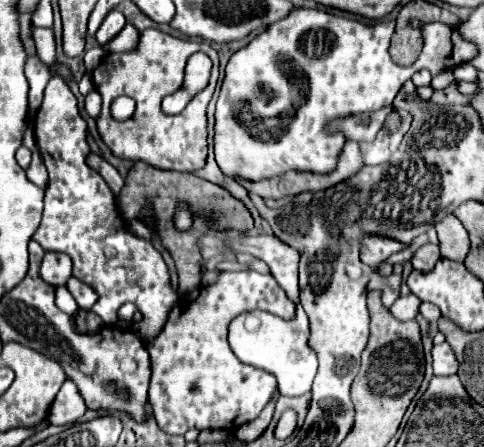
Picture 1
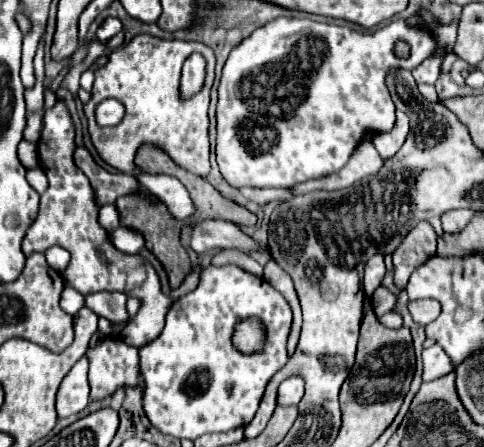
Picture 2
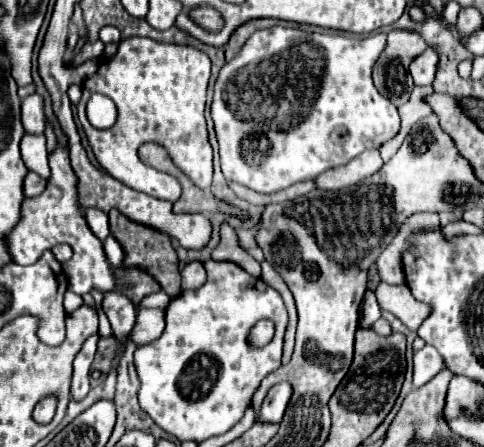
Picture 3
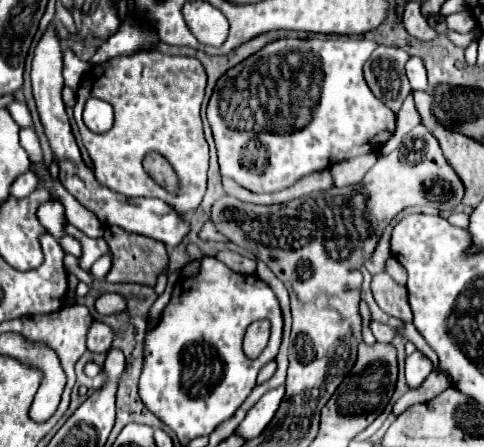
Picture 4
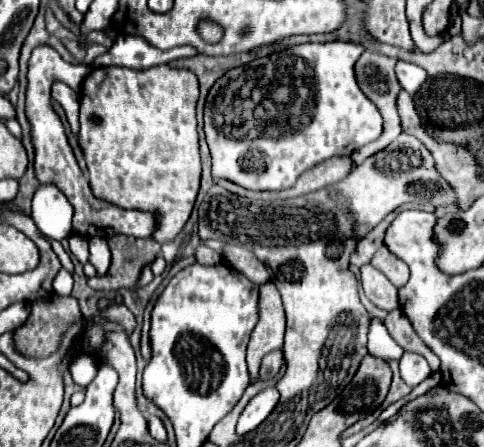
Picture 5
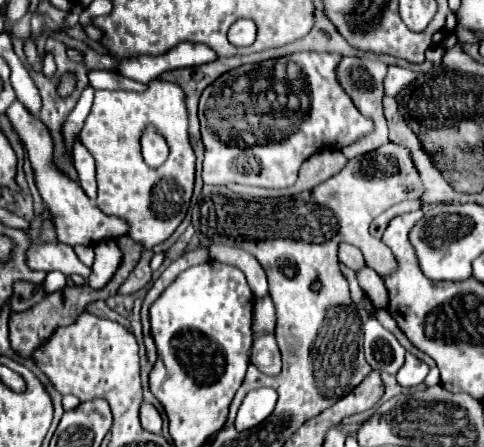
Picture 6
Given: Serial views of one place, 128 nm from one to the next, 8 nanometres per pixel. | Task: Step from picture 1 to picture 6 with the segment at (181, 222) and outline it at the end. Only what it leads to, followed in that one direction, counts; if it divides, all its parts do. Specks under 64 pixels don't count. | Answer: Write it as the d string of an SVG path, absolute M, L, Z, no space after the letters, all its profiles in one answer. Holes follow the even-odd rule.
M160 78L150 80L144 92L96 90L94 106L84 122L80 139L96 160L96 206L106 214L128 220L132 226L128 236L148 250L168 240L186 216L196 172L196 156L188 136L184 90L176 82ZM148 124L164 136L170 148L170 156L160 168L146 166L140 154L140 134Z

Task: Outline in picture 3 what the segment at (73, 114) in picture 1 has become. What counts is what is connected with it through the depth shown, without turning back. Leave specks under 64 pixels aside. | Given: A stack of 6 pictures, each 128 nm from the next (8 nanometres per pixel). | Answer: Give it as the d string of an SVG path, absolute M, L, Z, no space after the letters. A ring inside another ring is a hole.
M56 146L54 152L48 154L50 162L50 180L46 190L40 196L28 198L22 204L22 220L12 230L8 238L10 254L16 264L28 266L34 264L42 252L54 248L56 244L68 244L72 248L72 258L66 262L66 278L68 288L76 294L88 294L90 290L114 290L114 268L110 266L102 242L88 230L84 220L84 210L78 204L78 178L70 166L68 148ZM150 310L150 314L138 314L136 324L132 328L132 334L128 334L128 342L136 346L150 344L152 340L160 338L164 330L164 310Z

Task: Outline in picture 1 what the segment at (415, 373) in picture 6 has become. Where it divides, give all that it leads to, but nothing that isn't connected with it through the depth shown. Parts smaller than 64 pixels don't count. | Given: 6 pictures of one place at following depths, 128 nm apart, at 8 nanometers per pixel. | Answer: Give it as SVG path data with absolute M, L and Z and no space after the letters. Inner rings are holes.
M448 342L434 346L432 358L434 358L434 374L450 376L450 374L458 372L458 360L456 360L456 354L452 352Z

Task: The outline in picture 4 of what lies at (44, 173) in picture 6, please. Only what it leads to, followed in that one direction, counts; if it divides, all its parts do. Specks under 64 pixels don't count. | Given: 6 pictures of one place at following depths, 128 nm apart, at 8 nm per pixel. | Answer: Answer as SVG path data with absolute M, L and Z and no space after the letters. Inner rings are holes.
M50 22L48 30L42 34L36 50L34 50L34 58L32 58L32 90L34 90L34 100L40 112L40 120L44 124L46 136L50 140L50 146L54 150L54 158L58 160L60 166L60 182L64 184L64 188L82 204L88 206L98 220L104 226L122 226L128 232L136 232L136 234L144 234L148 238L156 238L168 246L176 246L184 240L184 236L190 232L190 224L166 202L158 200L158 198L138 198L136 202L132 198L124 198L118 192L112 192L110 188L104 188L94 172L84 164L80 148L76 144L76 138L72 134L70 122L68 122L68 114L66 114L66 106L62 102L62 88L64 88L64 78L62 78L62 50L60 50L60 38L56 32L54 22Z

